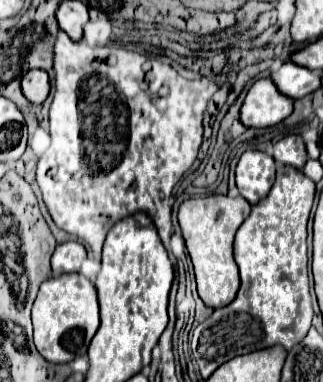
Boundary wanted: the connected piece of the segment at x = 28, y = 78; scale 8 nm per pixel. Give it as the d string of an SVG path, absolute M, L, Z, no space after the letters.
M30 70L30 72L26 72L24 78L22 78L22 90L24 90L24 96L32 104L42 104L50 94L48 72L46 70Z

